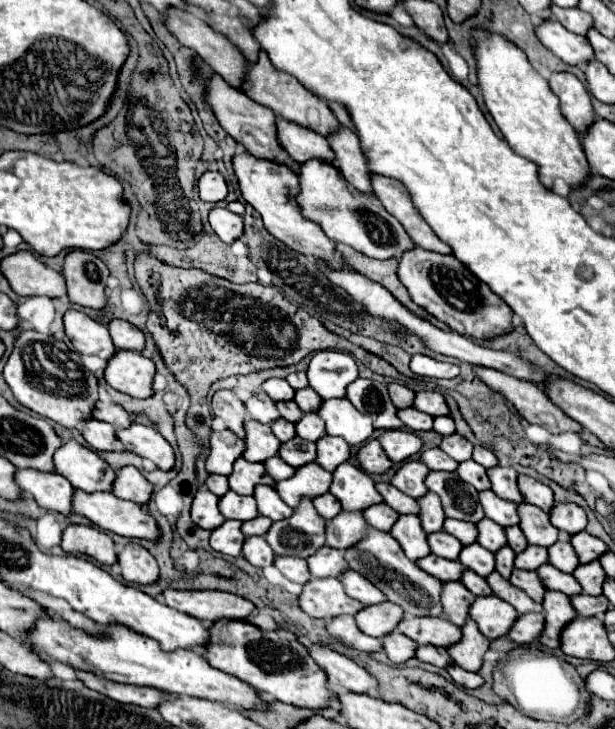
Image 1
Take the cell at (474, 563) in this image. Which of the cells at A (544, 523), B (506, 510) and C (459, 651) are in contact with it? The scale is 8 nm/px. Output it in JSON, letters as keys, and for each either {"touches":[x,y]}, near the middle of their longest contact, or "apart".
{"A":"apart","B":"apart","C":"apart"}

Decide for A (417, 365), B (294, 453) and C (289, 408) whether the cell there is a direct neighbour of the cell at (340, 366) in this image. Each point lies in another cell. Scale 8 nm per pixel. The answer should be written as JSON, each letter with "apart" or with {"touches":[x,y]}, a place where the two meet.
{"A":"apart","B":"apart","C":"apart"}

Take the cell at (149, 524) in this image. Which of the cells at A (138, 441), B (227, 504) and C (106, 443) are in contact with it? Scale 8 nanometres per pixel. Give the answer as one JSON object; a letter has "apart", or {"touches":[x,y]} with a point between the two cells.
{"A":"apart","B":"apart","C":"apart"}

